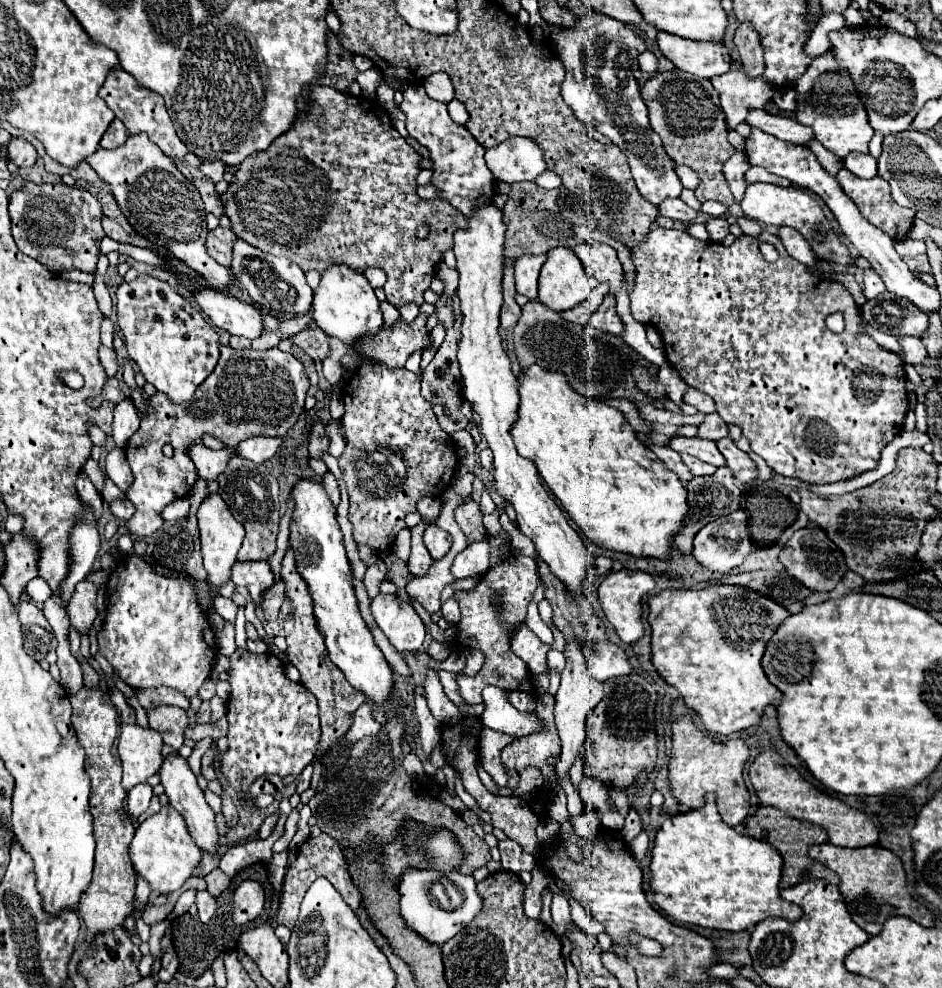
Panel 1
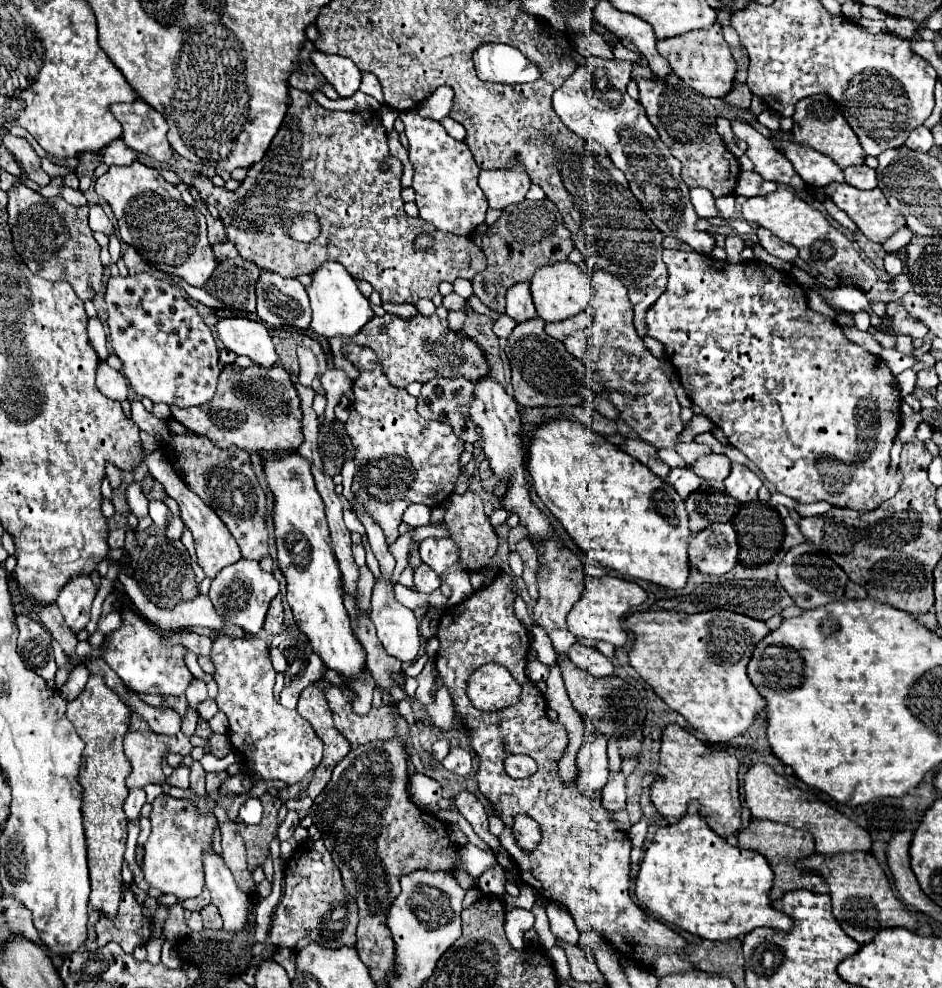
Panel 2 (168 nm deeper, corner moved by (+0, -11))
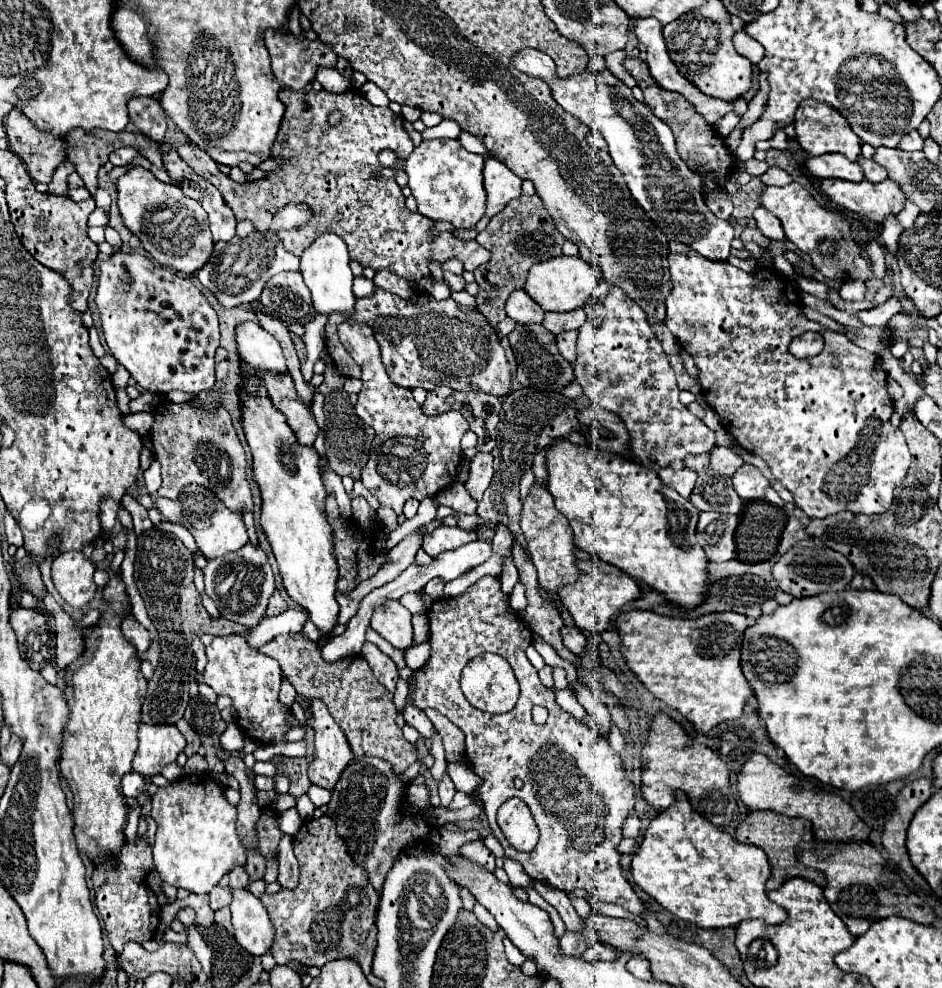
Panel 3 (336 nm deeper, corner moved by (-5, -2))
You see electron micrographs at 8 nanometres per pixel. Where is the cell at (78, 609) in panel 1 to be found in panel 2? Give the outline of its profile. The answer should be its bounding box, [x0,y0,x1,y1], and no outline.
[58,575,96,633]

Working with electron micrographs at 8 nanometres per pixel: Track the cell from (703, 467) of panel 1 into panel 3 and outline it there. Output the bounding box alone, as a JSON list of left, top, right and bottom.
[657,468,695,498]

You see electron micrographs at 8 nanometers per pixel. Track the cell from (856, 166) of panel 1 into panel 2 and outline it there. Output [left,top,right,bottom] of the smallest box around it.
[844,165,878,189]

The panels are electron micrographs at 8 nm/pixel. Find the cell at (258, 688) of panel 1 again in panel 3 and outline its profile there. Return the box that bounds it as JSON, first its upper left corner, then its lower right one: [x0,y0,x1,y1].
[203,634,289,744]

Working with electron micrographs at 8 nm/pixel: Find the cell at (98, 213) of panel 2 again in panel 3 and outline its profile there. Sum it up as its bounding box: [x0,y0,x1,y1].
[67,130,163,194]

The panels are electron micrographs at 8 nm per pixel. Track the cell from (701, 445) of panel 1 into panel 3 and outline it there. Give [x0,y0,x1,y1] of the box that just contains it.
[711,446,743,476]

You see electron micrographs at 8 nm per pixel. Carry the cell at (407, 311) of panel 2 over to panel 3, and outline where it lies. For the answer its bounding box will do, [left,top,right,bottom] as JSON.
[373,270,413,298]

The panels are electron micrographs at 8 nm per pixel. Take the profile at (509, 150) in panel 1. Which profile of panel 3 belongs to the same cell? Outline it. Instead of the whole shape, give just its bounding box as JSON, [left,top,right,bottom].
[483,158,521,218]

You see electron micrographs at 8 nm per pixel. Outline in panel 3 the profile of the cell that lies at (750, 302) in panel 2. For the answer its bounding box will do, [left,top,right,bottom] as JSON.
[665,250,911,520]

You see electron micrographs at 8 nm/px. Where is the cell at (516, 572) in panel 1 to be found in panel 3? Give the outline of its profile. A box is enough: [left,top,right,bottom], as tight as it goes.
[407,576,645,914]

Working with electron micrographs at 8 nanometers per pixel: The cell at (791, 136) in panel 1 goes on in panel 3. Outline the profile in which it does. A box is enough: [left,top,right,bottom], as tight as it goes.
[807,154,865,182]

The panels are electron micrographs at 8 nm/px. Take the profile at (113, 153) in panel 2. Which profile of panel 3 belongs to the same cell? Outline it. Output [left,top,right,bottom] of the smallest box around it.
[109,148,137,166]

